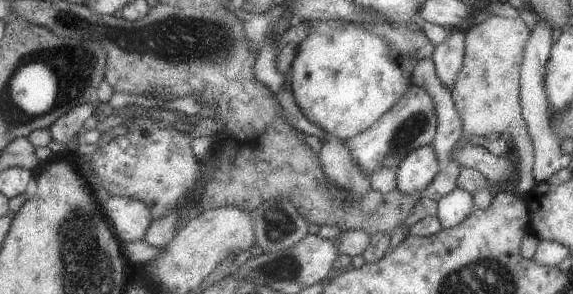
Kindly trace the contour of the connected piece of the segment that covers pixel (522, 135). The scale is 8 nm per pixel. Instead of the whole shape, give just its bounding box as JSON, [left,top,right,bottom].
[450,16,535,194]

